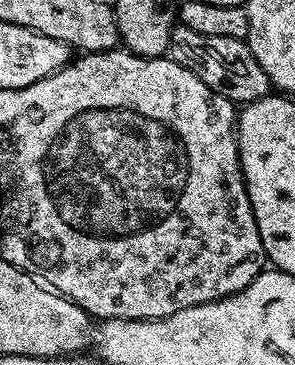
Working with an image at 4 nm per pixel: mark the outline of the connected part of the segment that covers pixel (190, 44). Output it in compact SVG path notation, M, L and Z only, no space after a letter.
M178 23L171 31L167 56L170 61L179 63L179 67L191 71L191 75L199 75L211 91L223 95L228 101L248 103L270 96L267 71L263 71L255 55L251 55L248 40L227 39L227 35L199 35L199 31L191 31L191 27Z

